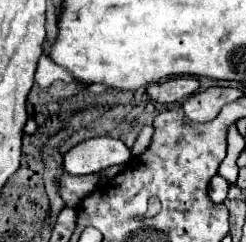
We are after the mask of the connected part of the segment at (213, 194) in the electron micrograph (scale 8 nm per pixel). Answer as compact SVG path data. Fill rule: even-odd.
M216 174L216 176L210 180L210 188L208 188L208 196L210 196L210 200L216 202L216 204L222 204L222 202L226 200L228 188L230 188L230 184L224 182L224 178L220 178L220 176Z

